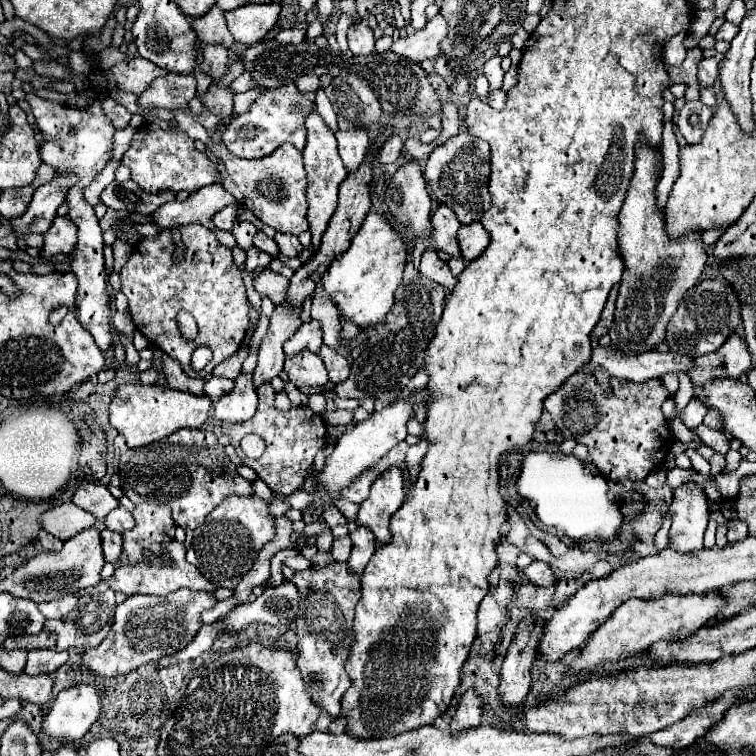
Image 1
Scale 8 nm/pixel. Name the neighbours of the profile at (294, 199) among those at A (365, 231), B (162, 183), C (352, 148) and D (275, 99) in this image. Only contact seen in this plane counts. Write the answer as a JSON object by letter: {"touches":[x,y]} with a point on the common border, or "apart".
{"A":"apart","B":{"touches":[173,130]},"C":"apart","D":{"touches":[262,156]}}

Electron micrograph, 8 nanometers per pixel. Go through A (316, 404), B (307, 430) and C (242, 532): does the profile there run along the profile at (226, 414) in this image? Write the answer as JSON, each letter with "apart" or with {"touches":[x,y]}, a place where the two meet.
{"A":"apart","B":{"touches":[251,417]},"C":"apart"}

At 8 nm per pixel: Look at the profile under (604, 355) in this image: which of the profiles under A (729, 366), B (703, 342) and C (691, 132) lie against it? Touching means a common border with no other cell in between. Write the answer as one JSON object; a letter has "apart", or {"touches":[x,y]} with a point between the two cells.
{"A":{"touches":[692,366]},"B":{"touches":[681,354]},"C":"apart"}

